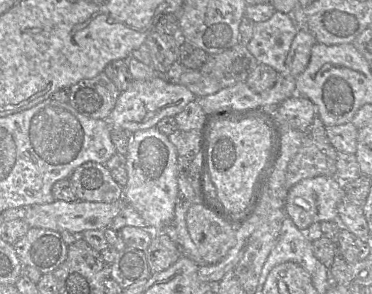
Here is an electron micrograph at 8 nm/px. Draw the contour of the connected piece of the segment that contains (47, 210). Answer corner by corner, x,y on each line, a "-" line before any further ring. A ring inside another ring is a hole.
123,199
112,203
55,200
49,204
26,206
24,221
30,228
81,234
88,230
106,229
125,205

